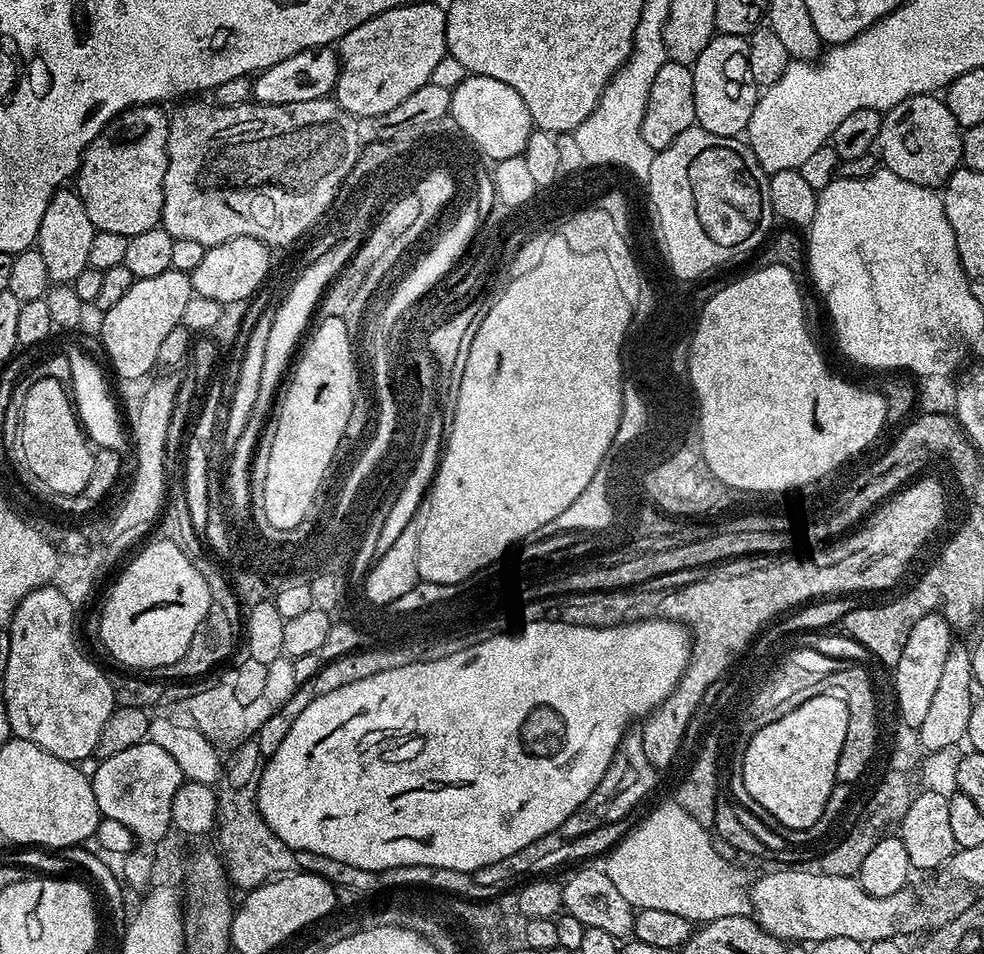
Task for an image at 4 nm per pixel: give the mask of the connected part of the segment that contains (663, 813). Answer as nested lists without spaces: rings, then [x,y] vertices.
[[[669,802],[656,808],[648,817],[641,819],[624,839],[607,853],[606,871],[610,882],[618,886],[622,898],[632,904],[633,909],[670,910],[682,914],[682,918],[693,922],[707,922],[727,916],[747,916],[750,912],[750,892],[744,888],[744,872],[735,868],[724,856],[716,853],[713,837],[701,824],[694,822],[679,804]]]

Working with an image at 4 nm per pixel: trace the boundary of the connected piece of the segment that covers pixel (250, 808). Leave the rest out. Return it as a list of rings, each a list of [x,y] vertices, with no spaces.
[[[253,738],[240,744],[231,753],[232,756],[223,765],[216,801],[220,803],[218,813],[218,833],[220,832],[220,848],[223,863],[226,865],[226,876],[241,888],[241,893],[253,892],[272,880],[281,880],[291,876],[294,871],[292,865],[293,849],[282,842],[270,830],[270,826],[256,810],[256,787],[260,781],[262,756],[260,760],[259,739]]]

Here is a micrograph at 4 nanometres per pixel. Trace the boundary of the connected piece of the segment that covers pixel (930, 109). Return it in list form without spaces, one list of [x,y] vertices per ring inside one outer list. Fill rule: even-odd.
[[[939,95],[911,96],[883,113],[878,155],[883,167],[898,178],[940,190],[961,167],[962,129]]]

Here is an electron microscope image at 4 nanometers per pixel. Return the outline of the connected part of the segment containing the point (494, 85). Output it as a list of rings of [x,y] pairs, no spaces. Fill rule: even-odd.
[[[489,76],[468,77],[452,89],[452,110],[450,116],[458,127],[473,140],[481,156],[495,162],[524,155],[524,147],[534,130],[530,110],[522,102],[522,94],[506,82]]]

